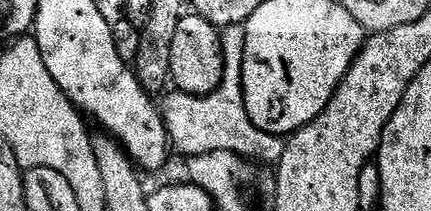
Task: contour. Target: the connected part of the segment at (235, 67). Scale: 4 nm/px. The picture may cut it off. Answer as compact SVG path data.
M243 25L229 26L221 33L224 49L224 75L222 84L209 94L182 94L172 92L163 99L162 113L164 126L168 129L171 149L183 156L195 156L206 152L234 152L245 160L257 158L260 162L279 163L284 151L283 137L267 134L250 120L246 112L244 85L242 84L242 64L246 48L246 32Z

